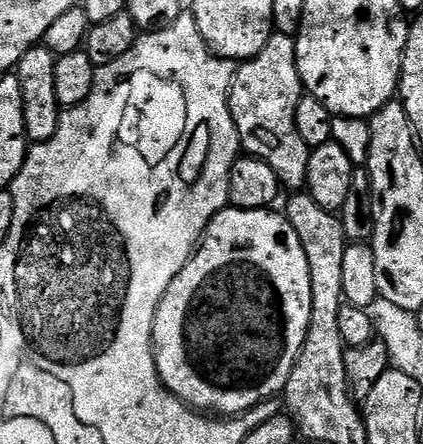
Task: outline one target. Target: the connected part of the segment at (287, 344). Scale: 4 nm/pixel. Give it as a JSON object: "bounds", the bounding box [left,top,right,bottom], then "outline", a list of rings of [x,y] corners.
{"bounds":[154,207,312,419],"outline":[[[227,207],[212,218],[193,257],[180,271],[180,275],[172,279],[164,299],[160,299],[160,307],[154,316],[154,358],[160,379],[163,385],[176,394],[185,405],[203,414],[221,415],[223,418],[233,419],[249,413],[264,401],[277,398],[285,390],[292,375],[292,367],[296,367],[296,359],[304,347],[304,341],[308,339],[308,329],[312,323],[312,275],[308,271],[308,255],[304,255],[300,235],[296,235],[290,222],[281,212],[274,212],[270,209]]]}

